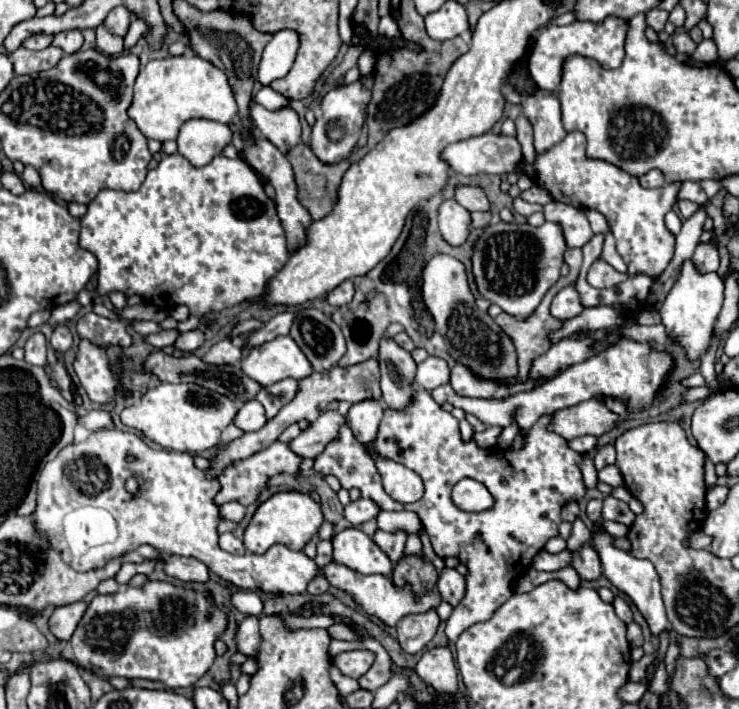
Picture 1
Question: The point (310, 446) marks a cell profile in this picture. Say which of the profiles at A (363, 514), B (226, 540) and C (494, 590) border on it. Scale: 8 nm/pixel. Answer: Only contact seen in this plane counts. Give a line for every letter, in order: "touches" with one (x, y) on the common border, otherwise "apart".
A: apart
B: apart
C: touches (333, 440)

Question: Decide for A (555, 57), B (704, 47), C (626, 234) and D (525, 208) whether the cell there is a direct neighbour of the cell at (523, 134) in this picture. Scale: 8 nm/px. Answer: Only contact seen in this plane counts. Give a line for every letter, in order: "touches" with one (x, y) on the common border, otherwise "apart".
A: apart
B: apart
C: touches (532, 162)
D: apart

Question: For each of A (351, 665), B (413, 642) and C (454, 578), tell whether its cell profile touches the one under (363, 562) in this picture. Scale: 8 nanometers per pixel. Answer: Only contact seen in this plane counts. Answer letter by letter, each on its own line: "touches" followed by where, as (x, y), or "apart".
A: apart
B: apart
C: apart

